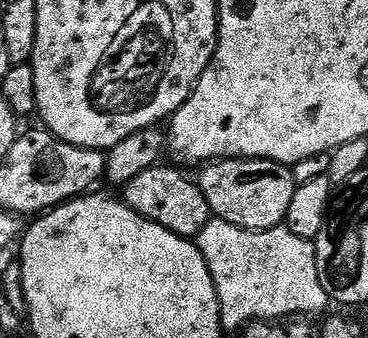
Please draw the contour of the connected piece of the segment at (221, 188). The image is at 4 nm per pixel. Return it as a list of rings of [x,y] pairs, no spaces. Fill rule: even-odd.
[[[268,159],[216,160],[204,166],[202,171],[197,182],[214,216],[248,231],[266,231],[282,226],[299,186],[288,164]]]

